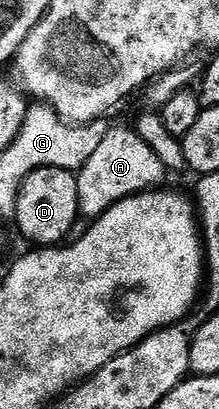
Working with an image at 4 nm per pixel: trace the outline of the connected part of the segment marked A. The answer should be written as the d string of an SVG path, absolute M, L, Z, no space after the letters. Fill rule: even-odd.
M107 128L100 147L92 154L92 159L84 163L82 169L77 170L78 179L78 212L83 218L97 219L104 211L108 211L116 203L135 193L154 191L165 177L168 170L160 159L156 159L156 151L140 139L140 135L133 128L114 129Z

